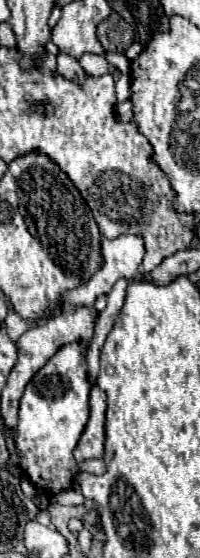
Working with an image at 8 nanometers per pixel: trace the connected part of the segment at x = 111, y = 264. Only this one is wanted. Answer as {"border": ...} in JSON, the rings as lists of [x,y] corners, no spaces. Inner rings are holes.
{"border":[[[122,235],[114,241],[102,239],[102,257],[104,265],[100,271],[94,273],[86,285],[68,291],[64,303],[90,307],[94,305],[94,299],[108,293],[118,279],[134,279],[144,257],[144,243],[136,235]]]}

